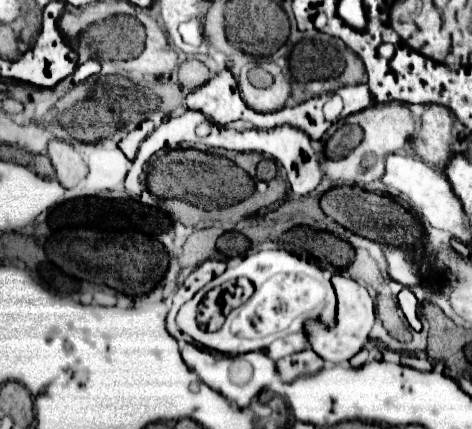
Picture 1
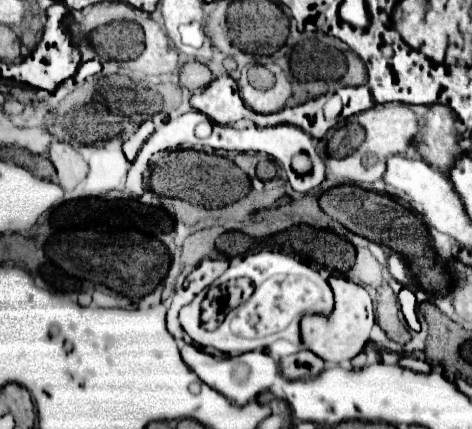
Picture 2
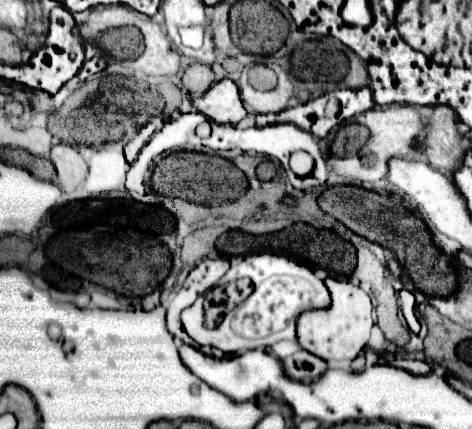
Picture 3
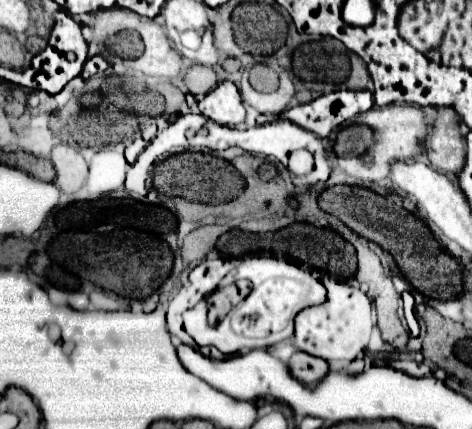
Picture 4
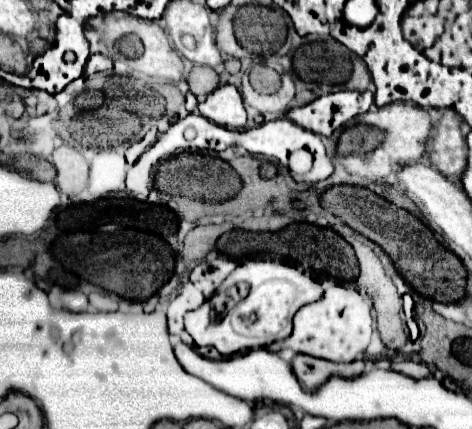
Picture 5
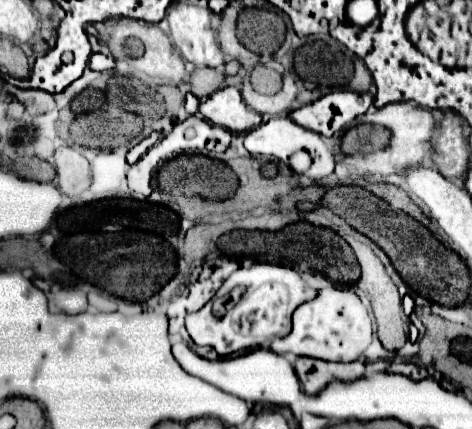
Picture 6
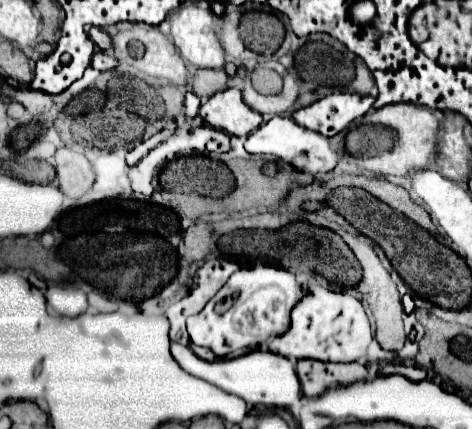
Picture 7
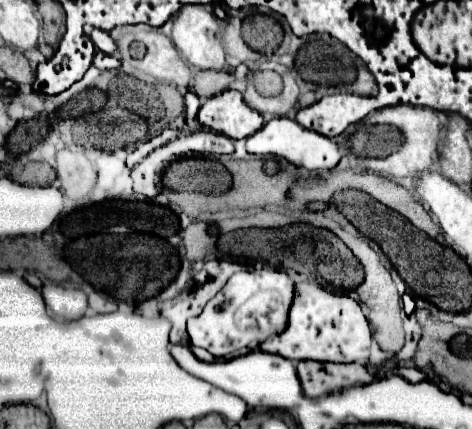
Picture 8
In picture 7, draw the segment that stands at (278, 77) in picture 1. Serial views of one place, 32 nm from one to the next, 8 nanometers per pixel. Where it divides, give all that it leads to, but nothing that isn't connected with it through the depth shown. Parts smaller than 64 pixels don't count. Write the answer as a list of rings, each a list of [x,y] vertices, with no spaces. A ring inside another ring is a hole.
[[[282,72],[282,78],[284,78],[284,90],[276,96],[258,94],[246,78],[246,86],[242,92],[244,102],[260,114],[282,114],[282,112],[286,112],[294,104],[294,100],[298,98],[298,86],[296,86],[296,80],[292,78],[290,72]]]

